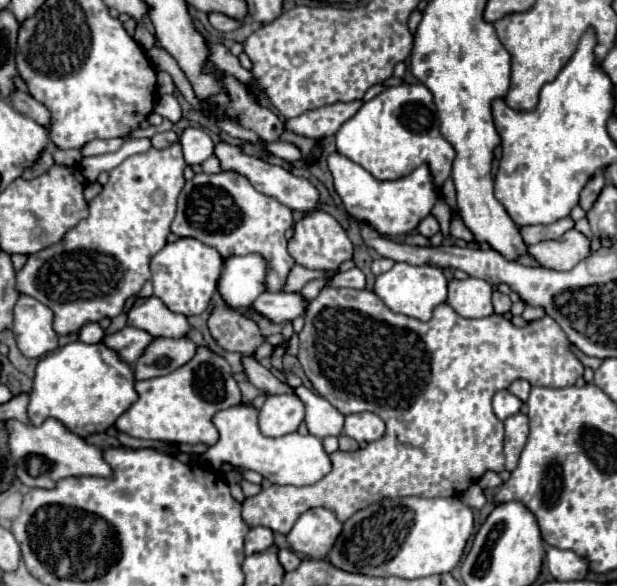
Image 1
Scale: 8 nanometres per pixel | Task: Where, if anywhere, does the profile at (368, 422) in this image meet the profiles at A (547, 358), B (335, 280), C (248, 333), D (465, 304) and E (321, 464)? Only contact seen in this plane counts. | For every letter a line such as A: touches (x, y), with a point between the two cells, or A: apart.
A: touches (381, 420)
B: apart
C: apart
D: apart
E: apart

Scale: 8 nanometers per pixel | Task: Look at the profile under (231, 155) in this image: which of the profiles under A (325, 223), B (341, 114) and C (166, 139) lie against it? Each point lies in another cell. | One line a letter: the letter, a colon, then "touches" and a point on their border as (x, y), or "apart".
A: touches (310, 210)
B: apart
C: apart

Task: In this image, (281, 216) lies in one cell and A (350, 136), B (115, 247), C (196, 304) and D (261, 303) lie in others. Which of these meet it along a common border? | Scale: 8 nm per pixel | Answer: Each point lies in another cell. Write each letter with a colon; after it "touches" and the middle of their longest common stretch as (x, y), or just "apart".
A: apart
B: touches (176, 205)
C: touches (205, 244)
D: touches (275, 291)

